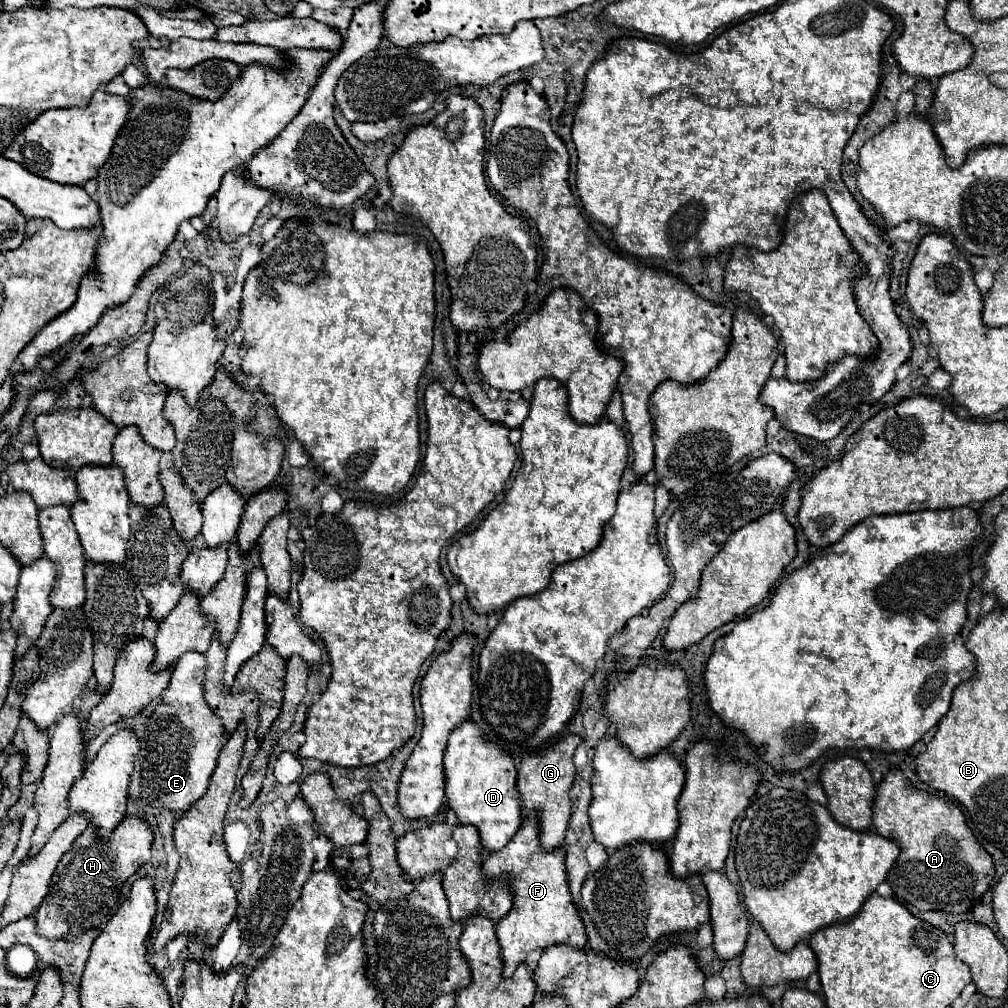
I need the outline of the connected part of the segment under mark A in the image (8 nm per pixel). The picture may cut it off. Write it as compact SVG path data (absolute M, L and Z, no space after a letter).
M891 769L877 785L873 805L875 833L899 845L901 855L887 875L897 901L917 911L967 913L987 893L995 867L965 823L961 809L943 797L921 791L899 771Z

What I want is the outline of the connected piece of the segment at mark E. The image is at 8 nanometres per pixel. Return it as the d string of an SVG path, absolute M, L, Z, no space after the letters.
M185 653L179 657L161 703L145 721L147 741L141 757L141 799L155 809L171 811L175 817L183 815L203 797L219 751L227 741L221 719L203 701L203 677L205 655Z

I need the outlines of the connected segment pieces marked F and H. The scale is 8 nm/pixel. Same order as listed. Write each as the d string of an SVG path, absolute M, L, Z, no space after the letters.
M531 815L527 823L523 823L521 829L515 833L515 837L503 849L489 853L489 857L483 863L483 879L491 883L501 879L503 875L509 875L509 889L513 895L511 911L495 927L501 945L505 979L515 973L517 965L521 965L533 949L547 949L559 943L567 943L579 949L587 945L585 927L575 905L571 903L563 851L557 849L553 853L543 853L539 849L537 835L537 817Z
M127 815L115 827L115 833L105 839L99 839L93 827L87 827L73 841L51 877L49 893L35 911L37 933L47 939L71 939L87 933L93 925L101 929L109 921L111 907L117 905L121 885L151 859L151 843L151 827L137 817Z

